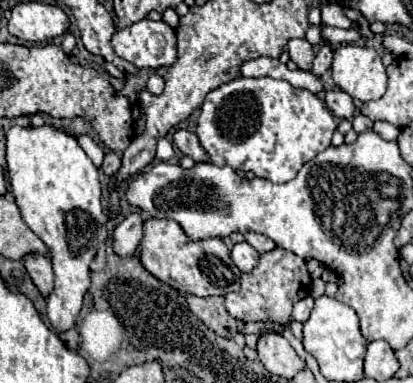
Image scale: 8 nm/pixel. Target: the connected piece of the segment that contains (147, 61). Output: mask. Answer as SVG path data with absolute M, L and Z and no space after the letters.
M148 18L118 30L112 38L112 46L120 58L136 68L168 68L178 60L174 28Z

